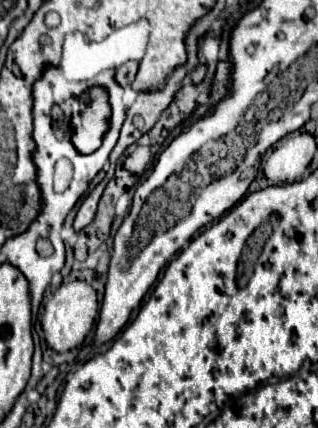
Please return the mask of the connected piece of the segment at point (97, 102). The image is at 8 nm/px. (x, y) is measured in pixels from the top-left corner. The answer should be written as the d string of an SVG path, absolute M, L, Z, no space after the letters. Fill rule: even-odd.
M93 88L93 90L89 90L89 100L83 102L81 114L71 120L71 128L75 130L75 134L73 134L73 144L75 144L75 148L77 148L81 154L91 154L91 152L95 152L95 150L101 146L101 138L103 138L103 134L105 134L107 128L109 128L109 126L107 126L109 116L111 116L111 108L109 108L105 90L103 90L103 88Z

